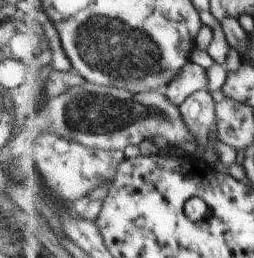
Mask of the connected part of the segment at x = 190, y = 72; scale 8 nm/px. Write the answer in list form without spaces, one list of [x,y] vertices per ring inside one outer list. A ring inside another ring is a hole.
[[[187,62],[179,71],[177,78],[165,87],[165,94],[175,105],[179,106],[193,93],[208,90],[209,78],[203,67]]]

